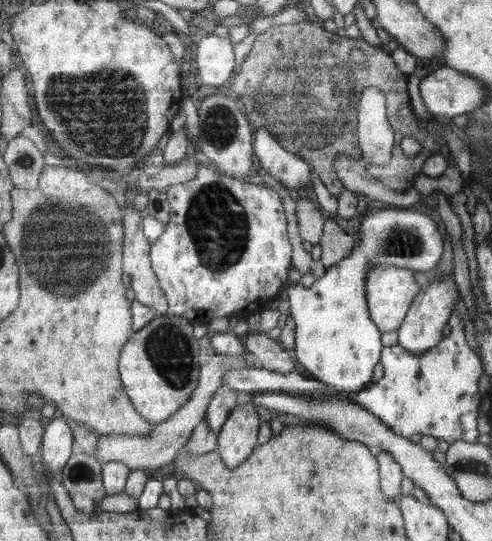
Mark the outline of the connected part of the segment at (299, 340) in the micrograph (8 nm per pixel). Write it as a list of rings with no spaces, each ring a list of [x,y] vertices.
[[[380,205],[374,208],[369,208],[360,224],[360,240],[357,246],[350,252],[350,255],[342,260],[337,262],[333,266],[327,268],[326,273],[323,277],[318,278],[313,284],[313,287],[305,287],[304,284],[296,283],[295,285],[289,284],[287,292],[289,292],[289,304],[290,304],[290,316],[295,319],[295,322],[298,326],[298,333],[296,334],[296,357],[298,362],[313,375],[313,378],[317,379],[319,382],[324,382],[329,388],[339,392],[339,393],[356,393],[360,390],[367,388],[367,386],[373,380],[373,370],[375,366],[382,362],[382,350],[383,342],[381,342],[381,333],[380,328],[375,324],[375,321],[372,319],[370,313],[370,307],[367,303],[367,288],[365,288],[368,281],[368,274],[370,274],[370,268],[376,264],[386,264],[387,266],[398,266],[399,268],[411,269],[412,271],[424,272],[426,274],[431,274],[434,272],[437,264],[441,262],[443,258],[443,252],[445,252],[445,242],[443,242],[443,234],[439,232],[437,224],[433,218],[429,218],[427,214],[421,214],[421,212],[413,212],[411,208],[401,209],[399,207],[393,207],[389,205]]]

